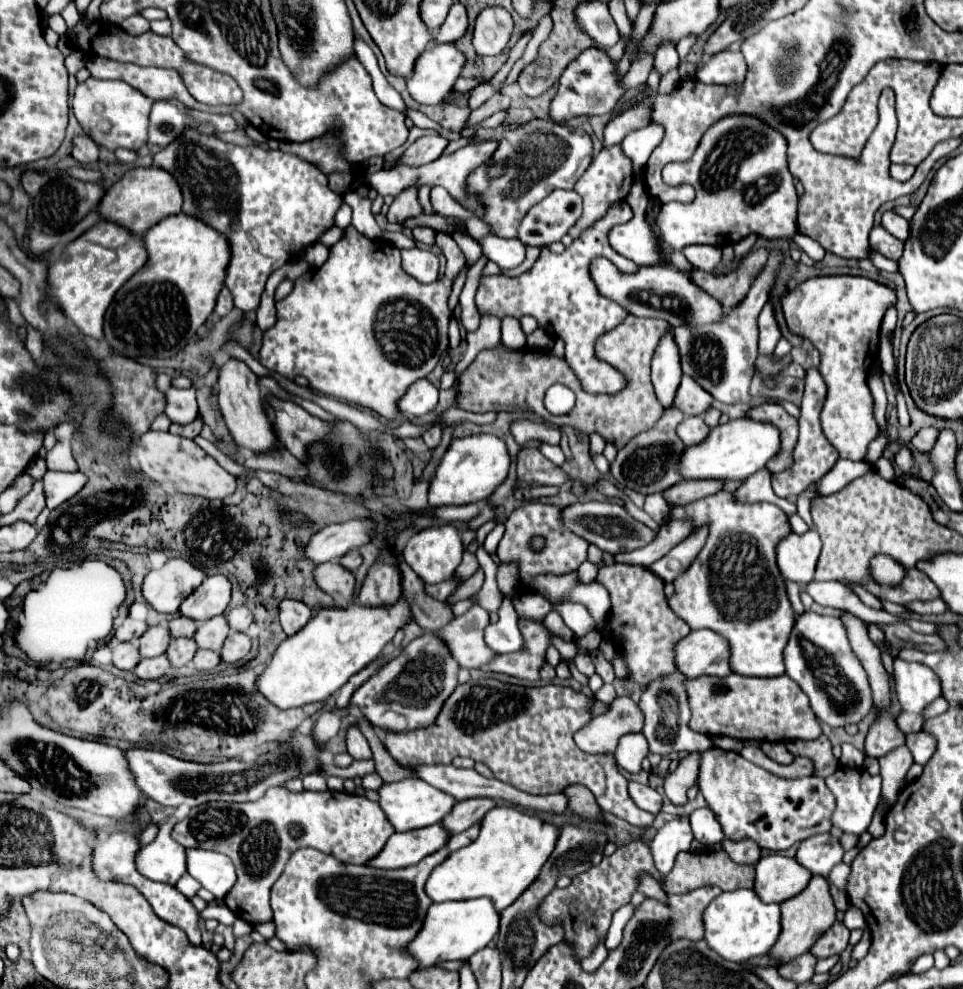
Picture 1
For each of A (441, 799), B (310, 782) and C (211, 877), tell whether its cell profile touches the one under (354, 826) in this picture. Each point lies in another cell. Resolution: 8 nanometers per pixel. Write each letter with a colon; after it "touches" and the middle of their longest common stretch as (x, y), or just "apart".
A: touches (386, 818)
B: touches (315, 790)
C: touches (227, 857)

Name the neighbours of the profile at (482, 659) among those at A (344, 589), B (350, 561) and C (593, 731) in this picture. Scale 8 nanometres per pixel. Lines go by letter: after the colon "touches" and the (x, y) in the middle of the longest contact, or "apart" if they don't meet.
A: apart
B: apart
C: apart

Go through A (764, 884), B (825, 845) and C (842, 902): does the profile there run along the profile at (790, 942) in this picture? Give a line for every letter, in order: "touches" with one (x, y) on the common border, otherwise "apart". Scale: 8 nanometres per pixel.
A: touches (799, 892)
B: touches (820, 875)
C: touches (831, 897)

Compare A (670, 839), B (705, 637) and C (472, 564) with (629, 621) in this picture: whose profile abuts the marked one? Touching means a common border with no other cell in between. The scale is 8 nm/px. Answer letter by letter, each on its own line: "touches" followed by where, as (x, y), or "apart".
A: apart
B: touches (673, 648)
C: apart

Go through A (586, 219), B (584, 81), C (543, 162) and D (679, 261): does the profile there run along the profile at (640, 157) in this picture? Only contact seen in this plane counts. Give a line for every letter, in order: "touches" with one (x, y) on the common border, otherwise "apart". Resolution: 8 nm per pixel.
A: touches (627, 157)
B: apart
C: apart
D: apart

